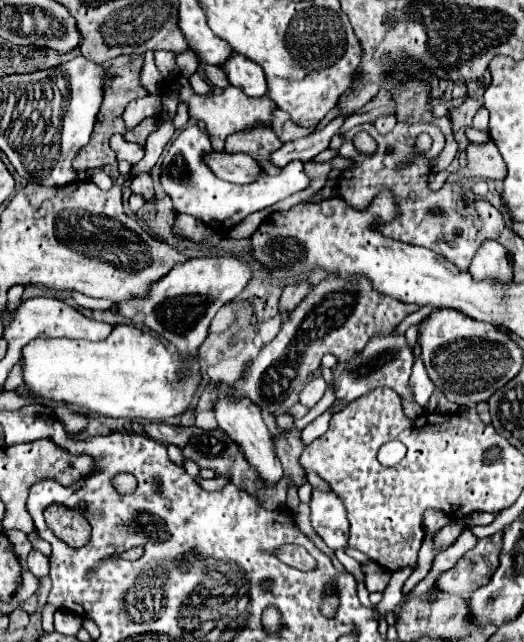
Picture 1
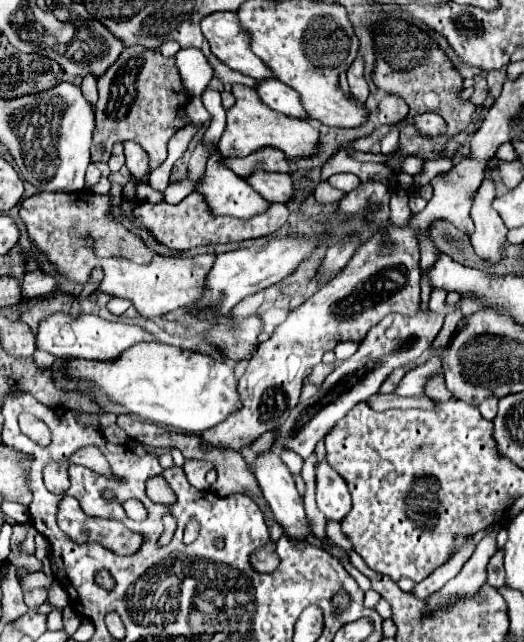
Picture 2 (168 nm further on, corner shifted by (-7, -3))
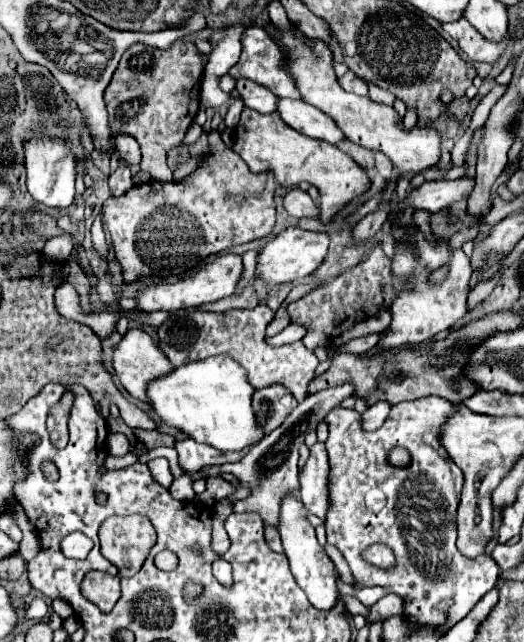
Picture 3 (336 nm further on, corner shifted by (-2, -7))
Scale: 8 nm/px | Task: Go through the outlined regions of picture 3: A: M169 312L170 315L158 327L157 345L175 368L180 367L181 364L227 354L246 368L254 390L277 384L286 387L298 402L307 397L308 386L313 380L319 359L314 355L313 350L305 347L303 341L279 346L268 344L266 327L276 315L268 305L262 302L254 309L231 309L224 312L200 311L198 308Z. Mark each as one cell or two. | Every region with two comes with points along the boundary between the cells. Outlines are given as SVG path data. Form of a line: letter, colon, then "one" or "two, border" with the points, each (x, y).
A: one

